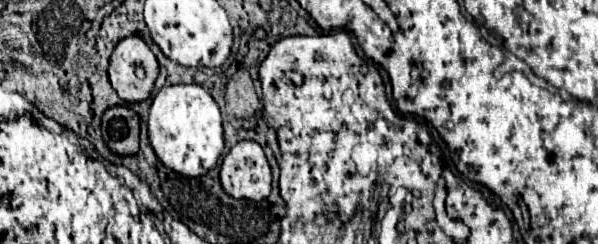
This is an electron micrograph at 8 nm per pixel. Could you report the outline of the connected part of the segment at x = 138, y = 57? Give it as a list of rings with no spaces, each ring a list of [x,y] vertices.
[[[139,36],[123,38],[109,58],[111,86],[125,102],[149,98],[157,74],[157,58]]]

